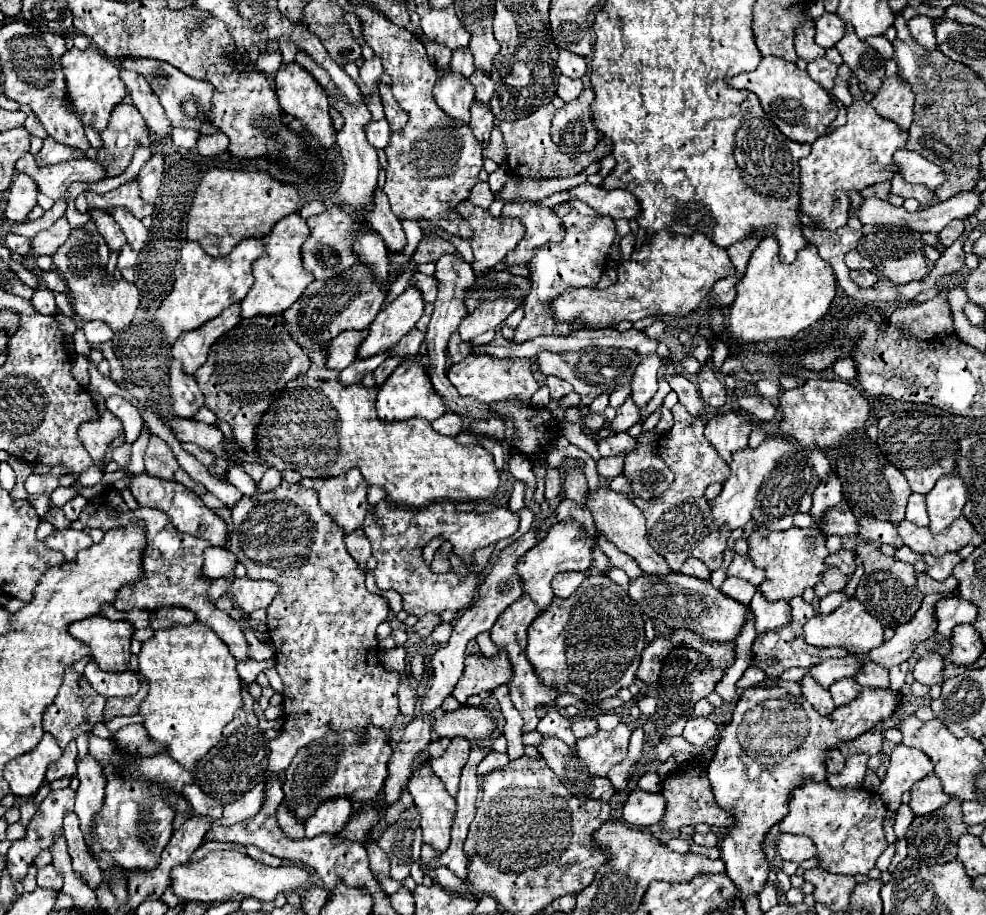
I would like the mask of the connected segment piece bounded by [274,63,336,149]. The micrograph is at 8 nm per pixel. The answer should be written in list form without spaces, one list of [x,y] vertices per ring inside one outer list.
[[[290,63],[290,65],[282,65],[278,75],[276,75],[276,93],[278,93],[278,101],[280,101],[280,107],[284,113],[296,117],[302,121],[304,129],[314,137],[318,139],[318,143],[326,149],[332,149],[334,143],[336,143],[336,129],[332,127],[330,123],[330,115],[328,115],[328,109],[330,109],[330,103],[328,103],[328,95],[326,91],[316,83],[316,79],[312,79],[312,75],[300,67],[298,63]]]

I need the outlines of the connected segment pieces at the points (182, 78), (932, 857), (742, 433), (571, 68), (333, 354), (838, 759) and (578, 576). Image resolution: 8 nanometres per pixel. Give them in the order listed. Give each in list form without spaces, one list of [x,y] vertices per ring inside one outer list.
[[[124,59],[122,67],[132,67],[132,69],[142,71],[152,91],[160,97],[160,105],[164,107],[166,117],[172,121],[174,127],[186,127],[186,129],[200,131],[202,125],[208,121],[208,115],[212,109],[212,95],[214,95],[214,85],[210,81],[198,81],[182,73],[170,63],[162,63],[162,61],[156,63],[154,59]]]
[[[952,799],[942,809],[916,817],[912,825],[906,831],[906,843],[908,843],[908,857],[926,863],[926,865],[938,865],[938,863],[950,863],[956,859],[956,843],[958,837],[968,831],[968,825],[962,821],[960,815],[960,799]]]
[[[726,413],[726,415],[712,417],[706,423],[704,437],[718,451],[722,461],[730,463],[732,453],[738,449],[744,449],[748,445],[748,435],[754,427],[756,427],[756,423],[750,415]]]
[[[560,51],[560,57],[558,57],[558,67],[560,71],[570,77],[570,79],[582,79],[588,71],[586,67],[586,59],[580,57],[580,55],[572,55],[568,51]]]
[[[366,329],[364,331],[344,331],[338,337],[334,337],[328,347],[326,347],[326,367],[328,369],[336,369],[342,371],[344,367],[348,367],[354,359],[356,359],[356,349],[364,339]]]
[[[832,749],[828,755],[828,763],[826,763],[828,773],[840,773],[844,769],[844,755],[838,749]]]
[[[568,571],[568,573],[558,573],[554,579],[552,579],[552,589],[558,597],[570,597],[578,587],[580,583],[584,581],[584,573],[578,573],[578,571]]]

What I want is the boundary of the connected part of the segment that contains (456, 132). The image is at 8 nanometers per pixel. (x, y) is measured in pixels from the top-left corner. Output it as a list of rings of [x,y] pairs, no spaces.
[[[368,3],[352,5],[352,11],[360,19],[366,45],[374,49],[382,59],[384,71],[392,77],[394,99],[408,115],[404,133],[392,135],[384,149],[388,155],[384,193],[388,195],[394,215],[398,219],[424,217],[454,235],[470,239],[472,229],[460,221],[454,211],[448,211],[448,207],[454,209],[460,201],[468,199],[470,189],[478,183],[478,173],[484,161],[480,143],[468,125],[452,123],[432,99],[432,87],[438,81],[438,73],[430,65],[422,43],[410,31],[392,25],[384,13],[372,9]]]

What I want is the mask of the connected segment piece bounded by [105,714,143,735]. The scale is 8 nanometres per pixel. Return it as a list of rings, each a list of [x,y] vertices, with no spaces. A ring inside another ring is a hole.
[[[136,714],[133,716],[114,717],[105,722],[107,729],[112,733],[112,735],[120,729],[120,727],[134,723],[143,723],[143,718],[139,714]]]

